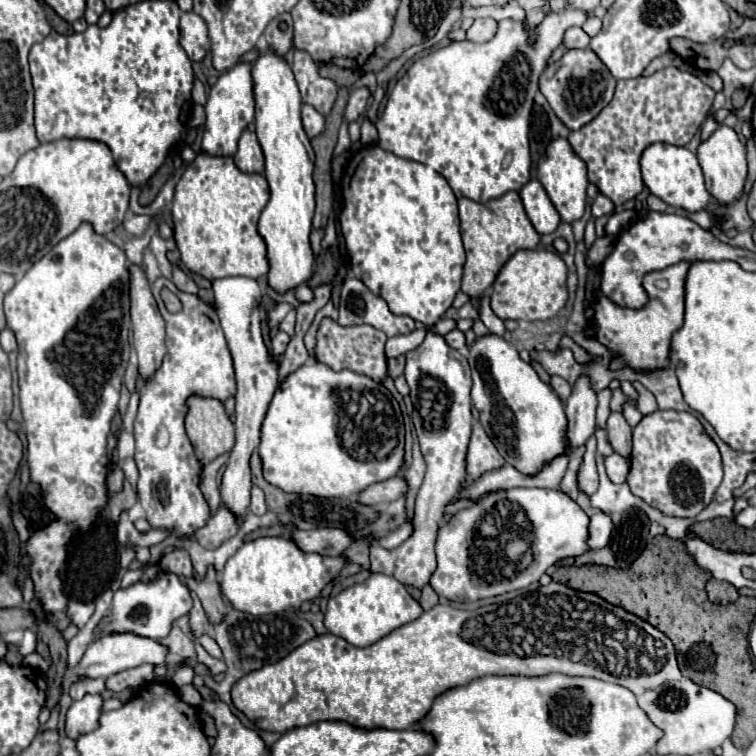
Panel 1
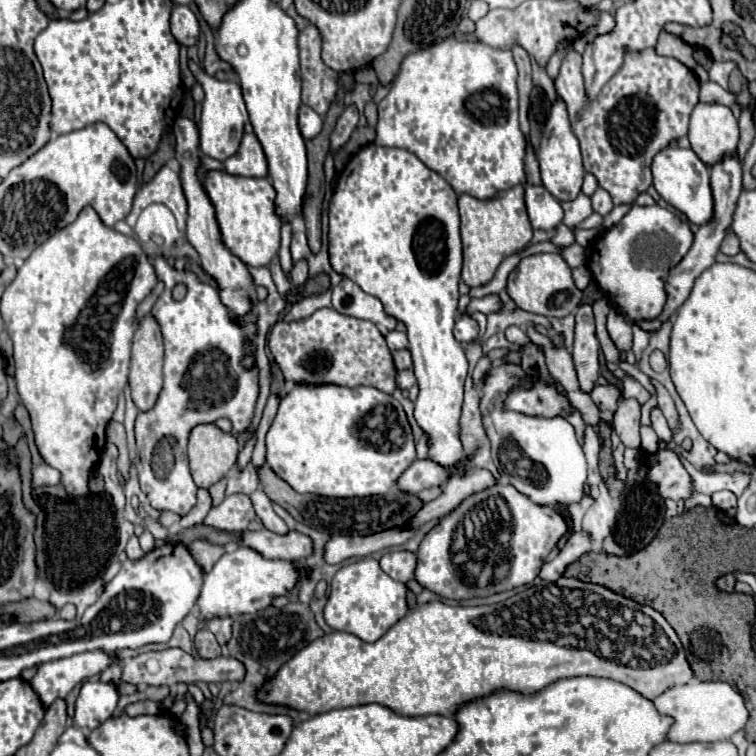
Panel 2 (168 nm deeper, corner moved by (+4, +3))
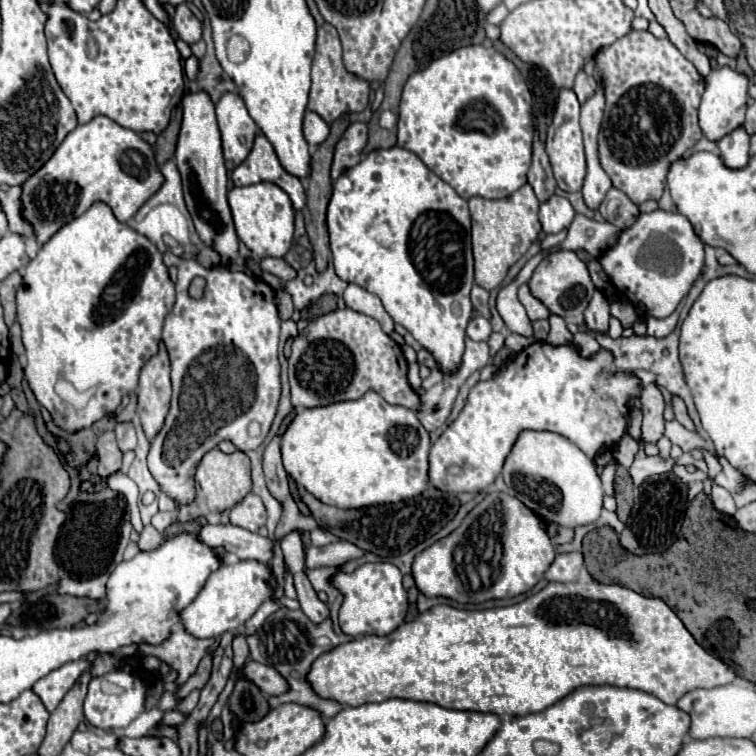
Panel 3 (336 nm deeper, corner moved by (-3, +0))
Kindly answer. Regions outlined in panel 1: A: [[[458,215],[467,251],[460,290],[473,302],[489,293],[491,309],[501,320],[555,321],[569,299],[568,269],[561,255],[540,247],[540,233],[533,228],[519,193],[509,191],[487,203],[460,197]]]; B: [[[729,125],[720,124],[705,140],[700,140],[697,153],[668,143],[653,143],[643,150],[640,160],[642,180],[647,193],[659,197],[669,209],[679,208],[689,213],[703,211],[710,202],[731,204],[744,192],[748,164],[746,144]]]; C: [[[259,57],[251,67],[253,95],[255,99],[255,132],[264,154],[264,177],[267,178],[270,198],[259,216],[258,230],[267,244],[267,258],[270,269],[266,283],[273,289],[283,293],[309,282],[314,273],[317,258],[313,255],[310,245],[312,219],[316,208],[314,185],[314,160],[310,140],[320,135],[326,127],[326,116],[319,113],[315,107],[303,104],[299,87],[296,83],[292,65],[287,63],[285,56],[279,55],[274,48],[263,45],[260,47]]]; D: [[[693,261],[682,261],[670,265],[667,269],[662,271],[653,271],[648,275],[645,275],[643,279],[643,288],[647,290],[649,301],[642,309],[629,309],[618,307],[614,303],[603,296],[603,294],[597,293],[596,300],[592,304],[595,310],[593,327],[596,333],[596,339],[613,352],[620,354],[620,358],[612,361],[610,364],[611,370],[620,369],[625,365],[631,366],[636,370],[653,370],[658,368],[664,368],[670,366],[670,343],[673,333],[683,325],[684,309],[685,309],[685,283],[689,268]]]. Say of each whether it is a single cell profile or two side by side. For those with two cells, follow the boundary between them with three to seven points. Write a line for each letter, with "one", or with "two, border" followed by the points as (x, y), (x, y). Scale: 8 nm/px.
A: two, border (539, 247), (517, 250), (501, 267), (489, 292)
B: two, border (696, 154), (696, 159), (703, 175), (704, 185), (711, 199)
C: two, border (302, 103), (301, 124), (305, 134), (310, 139)
D: one

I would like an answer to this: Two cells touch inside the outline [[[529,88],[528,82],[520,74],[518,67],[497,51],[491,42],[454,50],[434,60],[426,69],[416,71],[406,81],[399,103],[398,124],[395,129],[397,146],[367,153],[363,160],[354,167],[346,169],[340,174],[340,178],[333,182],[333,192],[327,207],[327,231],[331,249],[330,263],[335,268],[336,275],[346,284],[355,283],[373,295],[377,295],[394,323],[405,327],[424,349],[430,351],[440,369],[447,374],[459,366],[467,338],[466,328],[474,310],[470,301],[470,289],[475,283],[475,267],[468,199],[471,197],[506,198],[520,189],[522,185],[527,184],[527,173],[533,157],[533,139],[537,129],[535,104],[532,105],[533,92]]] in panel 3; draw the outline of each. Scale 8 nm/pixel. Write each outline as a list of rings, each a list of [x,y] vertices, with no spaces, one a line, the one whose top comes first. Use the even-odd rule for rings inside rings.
[[[491,42],[454,50],[434,60],[426,69],[416,71],[406,81],[395,129],[397,146],[418,155],[432,173],[446,181],[463,199],[506,198],[527,184],[532,163],[537,123],[533,92],[529,88],[518,67]]]
[[[400,146],[391,149],[378,149],[364,155],[363,160],[354,167],[346,169],[340,174],[340,178],[333,182],[333,192],[327,207],[327,231],[331,249],[330,263],[335,268],[336,275],[346,284],[355,283],[355,285],[364,287],[373,295],[377,295],[394,323],[399,323],[399,325],[405,327],[424,349],[430,351],[441,370],[448,374],[452,369],[458,368],[460,357],[463,355],[463,348],[465,348],[466,328],[474,310],[470,301],[470,289],[475,283],[475,267],[468,200],[460,197],[453,187],[448,185],[446,181],[442,181],[438,175],[432,173],[428,166],[418,158],[418,155],[412,153],[412,151],[403,149]]]

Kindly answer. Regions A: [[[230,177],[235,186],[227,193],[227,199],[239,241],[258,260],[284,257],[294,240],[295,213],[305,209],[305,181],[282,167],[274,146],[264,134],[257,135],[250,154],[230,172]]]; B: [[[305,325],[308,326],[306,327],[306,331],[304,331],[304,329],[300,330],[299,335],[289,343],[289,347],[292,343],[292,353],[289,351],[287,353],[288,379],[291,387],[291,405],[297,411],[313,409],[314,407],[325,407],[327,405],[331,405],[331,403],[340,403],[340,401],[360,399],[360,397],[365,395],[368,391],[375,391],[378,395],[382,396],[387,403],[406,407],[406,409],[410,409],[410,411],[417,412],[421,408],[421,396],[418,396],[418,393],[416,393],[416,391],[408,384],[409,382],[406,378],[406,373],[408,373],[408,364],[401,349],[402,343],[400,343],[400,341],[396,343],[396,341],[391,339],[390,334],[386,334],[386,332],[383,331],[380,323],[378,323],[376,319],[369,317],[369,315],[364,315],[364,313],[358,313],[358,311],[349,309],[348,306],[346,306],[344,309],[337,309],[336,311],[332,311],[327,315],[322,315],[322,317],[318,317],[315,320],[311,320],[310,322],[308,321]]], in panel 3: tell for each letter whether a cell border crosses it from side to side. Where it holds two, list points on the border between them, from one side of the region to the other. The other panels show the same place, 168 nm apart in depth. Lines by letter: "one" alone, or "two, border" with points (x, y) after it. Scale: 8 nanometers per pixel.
A: two, border (235, 186), (244, 186), (262, 181), (274, 182), (289, 196), (292, 206), (296, 210)
B: one

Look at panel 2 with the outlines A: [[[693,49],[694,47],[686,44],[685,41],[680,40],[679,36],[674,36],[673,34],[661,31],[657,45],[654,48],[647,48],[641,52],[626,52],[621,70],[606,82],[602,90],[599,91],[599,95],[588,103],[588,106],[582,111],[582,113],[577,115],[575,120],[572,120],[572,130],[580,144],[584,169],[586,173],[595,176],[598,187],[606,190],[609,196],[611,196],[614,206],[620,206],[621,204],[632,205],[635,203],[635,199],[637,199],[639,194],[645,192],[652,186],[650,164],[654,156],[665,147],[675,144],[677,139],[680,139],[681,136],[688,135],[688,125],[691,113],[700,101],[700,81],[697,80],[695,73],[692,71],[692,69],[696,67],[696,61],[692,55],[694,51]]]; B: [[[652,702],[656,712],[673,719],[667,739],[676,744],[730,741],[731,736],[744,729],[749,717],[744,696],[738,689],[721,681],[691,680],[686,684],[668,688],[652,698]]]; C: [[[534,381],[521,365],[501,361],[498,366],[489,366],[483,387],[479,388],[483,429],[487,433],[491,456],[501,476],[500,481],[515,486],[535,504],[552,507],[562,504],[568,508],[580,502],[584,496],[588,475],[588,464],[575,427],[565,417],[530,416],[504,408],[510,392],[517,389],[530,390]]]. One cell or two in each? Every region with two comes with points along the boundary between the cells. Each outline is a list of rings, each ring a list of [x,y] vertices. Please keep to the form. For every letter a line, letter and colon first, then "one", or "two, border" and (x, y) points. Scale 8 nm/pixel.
A: two, border (654, 48), (658, 55), (674, 57), (691, 69)
B: one
C: one

